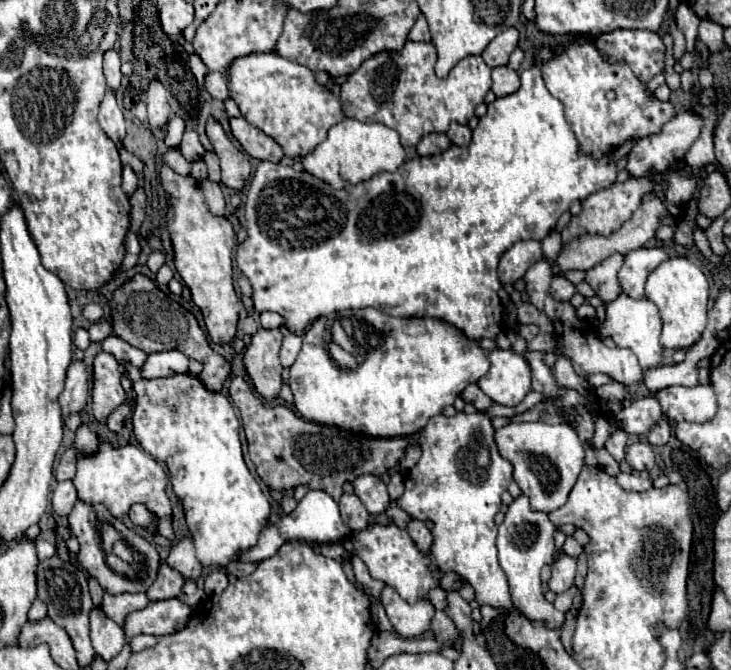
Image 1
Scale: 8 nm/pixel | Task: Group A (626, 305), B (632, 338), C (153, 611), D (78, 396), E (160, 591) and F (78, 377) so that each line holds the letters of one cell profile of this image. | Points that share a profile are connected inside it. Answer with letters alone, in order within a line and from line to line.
A B
C
D F
E

